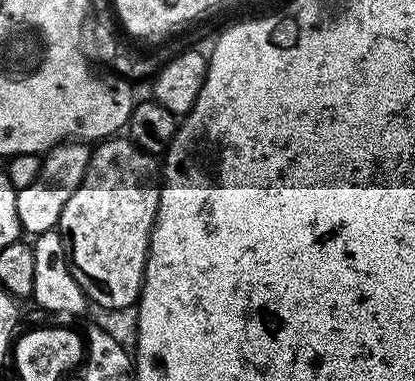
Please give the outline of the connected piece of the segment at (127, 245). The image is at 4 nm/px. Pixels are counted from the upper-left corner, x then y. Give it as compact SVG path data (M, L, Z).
M130 138L104 139L92 150L84 179L69 197L60 215L57 230L59 236L63 238L73 277L94 306L96 303L107 311L123 311L126 307L134 308L138 304L139 294L143 288L151 230L159 208L160 186L161 167L156 156L142 151Z

